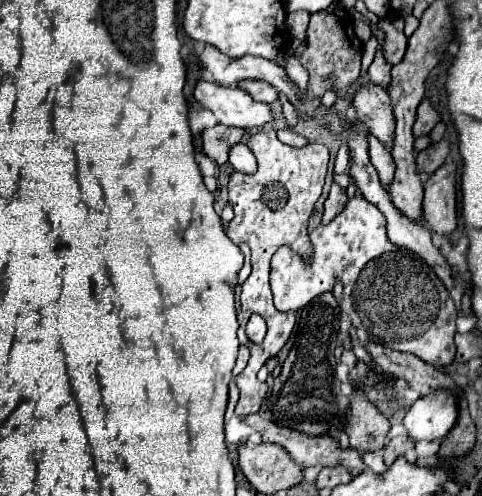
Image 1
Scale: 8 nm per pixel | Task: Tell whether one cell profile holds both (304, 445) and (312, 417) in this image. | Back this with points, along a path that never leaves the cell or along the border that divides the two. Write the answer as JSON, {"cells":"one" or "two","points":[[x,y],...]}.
{"cells":"two","points":[[276,424],[310,436],[330,435],[341,447],[346,449]]}

